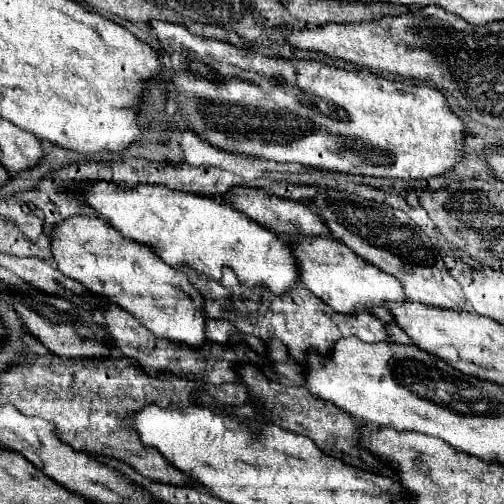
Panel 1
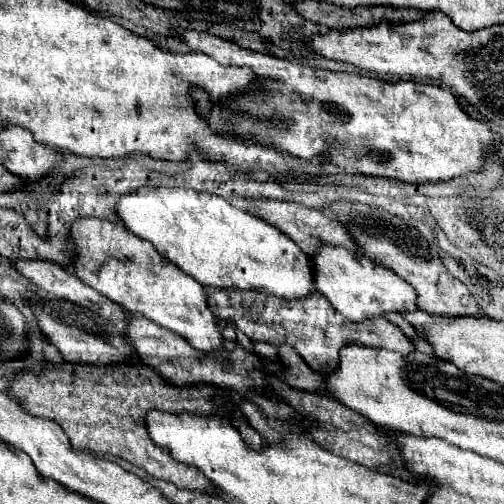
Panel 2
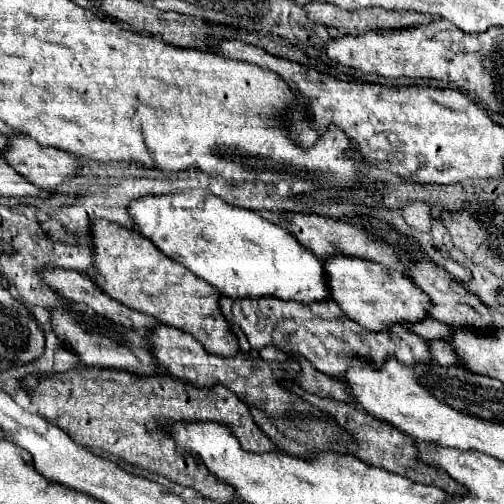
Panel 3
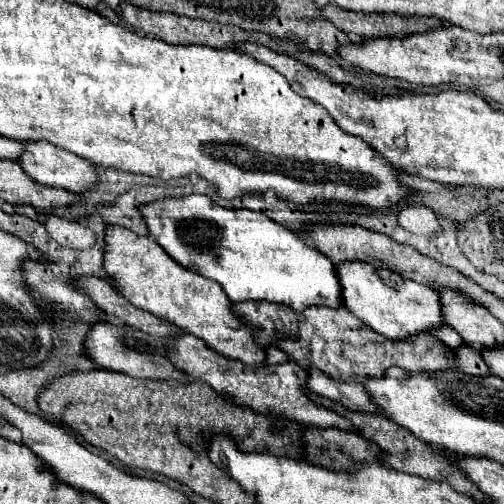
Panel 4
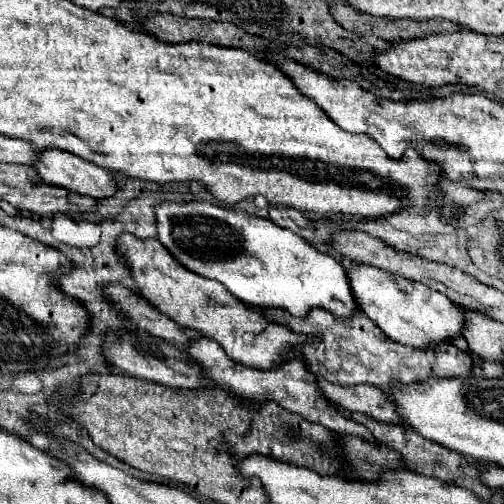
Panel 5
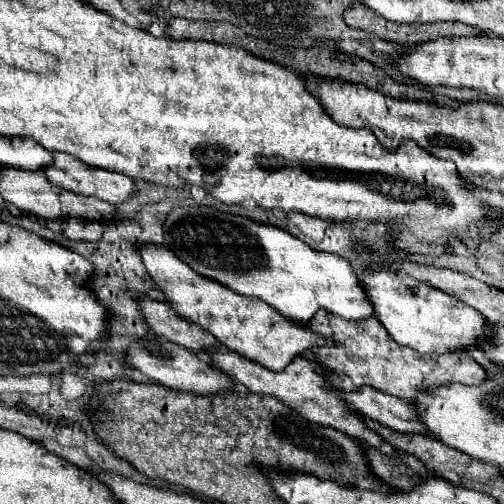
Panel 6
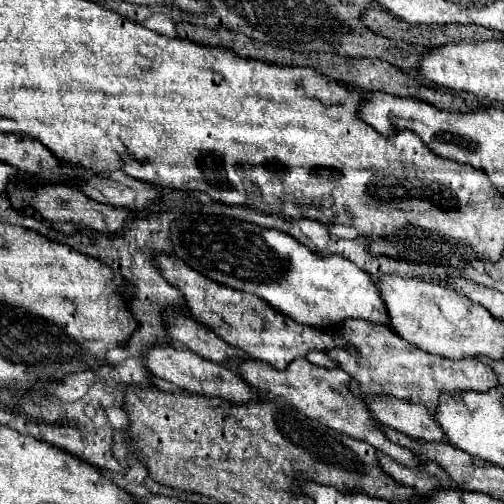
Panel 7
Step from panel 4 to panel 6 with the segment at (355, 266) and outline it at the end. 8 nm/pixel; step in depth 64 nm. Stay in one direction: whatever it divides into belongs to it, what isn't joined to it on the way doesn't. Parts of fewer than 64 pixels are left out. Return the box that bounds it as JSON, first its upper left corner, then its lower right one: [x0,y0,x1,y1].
[360,268,488,354]

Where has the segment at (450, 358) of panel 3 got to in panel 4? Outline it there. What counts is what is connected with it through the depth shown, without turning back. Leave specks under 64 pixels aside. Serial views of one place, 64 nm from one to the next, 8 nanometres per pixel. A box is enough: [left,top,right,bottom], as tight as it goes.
[456,345,488,376]

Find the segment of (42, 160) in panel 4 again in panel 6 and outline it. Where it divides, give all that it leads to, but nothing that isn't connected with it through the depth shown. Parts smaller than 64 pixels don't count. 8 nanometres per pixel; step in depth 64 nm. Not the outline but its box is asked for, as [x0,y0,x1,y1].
[44,152,134,204]

